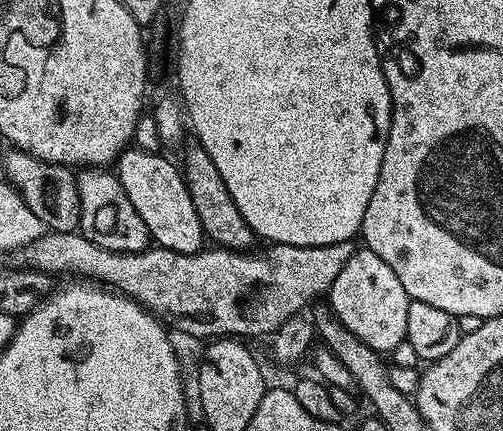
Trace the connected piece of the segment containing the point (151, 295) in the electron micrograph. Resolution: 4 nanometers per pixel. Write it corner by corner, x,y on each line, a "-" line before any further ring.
51,231
25,246
22,256
28,260
25,262
29,268
54,277
58,277
61,271
78,271
74,273
93,277
122,292
123,295
137,299
171,328
179,327
186,335
195,335
196,338
202,339
201,341
210,341
215,337
273,335
277,327
284,325
284,321
306,309
302,307
309,308
318,299
317,295
325,296
329,292
332,281
340,277
340,269
348,265
356,250
353,242
333,243
319,247
297,247
276,243
267,248
267,251
262,251
259,255
252,255
253,253
243,253
217,245
211,246
211,251
203,249
196,253
176,253
151,245
140,253
116,253
112,249
104,249
88,241
78,231
68,233

